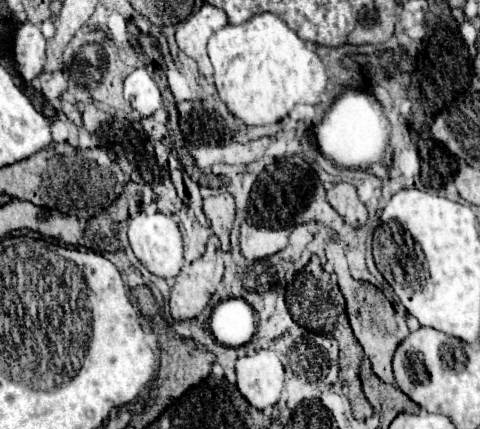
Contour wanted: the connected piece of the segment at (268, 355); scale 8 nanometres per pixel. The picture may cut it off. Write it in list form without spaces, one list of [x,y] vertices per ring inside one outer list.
[[[258,350],[236,360],[240,394],[256,408],[272,408],[284,386],[284,368],[272,350]]]

